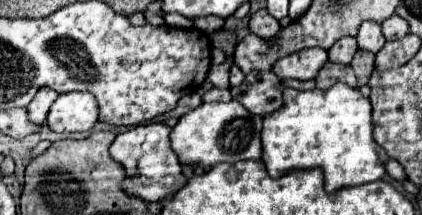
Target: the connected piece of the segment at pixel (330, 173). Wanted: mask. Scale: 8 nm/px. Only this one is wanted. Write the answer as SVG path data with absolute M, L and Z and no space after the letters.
M341 82L329 90L301 92L285 88L283 98L283 106L275 114L263 116L261 130L261 160L273 178L281 178L289 170L321 168L327 192L383 178L387 154L373 140L371 102L357 88L343 86Z

